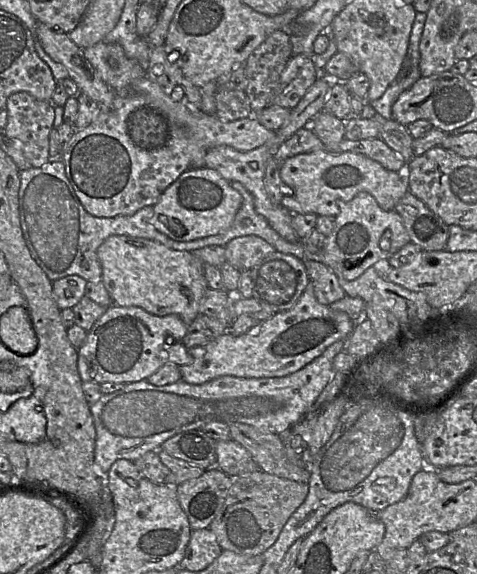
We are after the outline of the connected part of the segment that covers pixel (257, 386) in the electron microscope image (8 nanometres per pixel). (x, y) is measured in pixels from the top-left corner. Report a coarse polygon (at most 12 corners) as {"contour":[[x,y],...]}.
{"contour":[[346,339],[282,377],[127,383],[90,404],[108,473],[221,421],[281,434]]}

